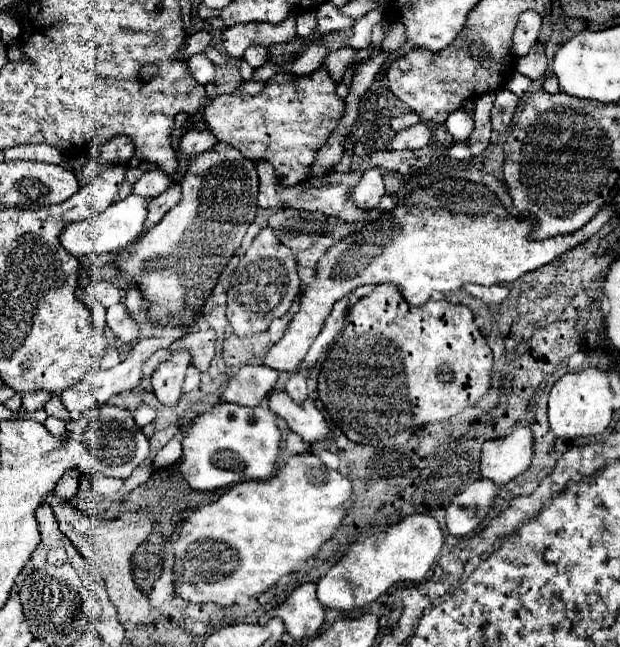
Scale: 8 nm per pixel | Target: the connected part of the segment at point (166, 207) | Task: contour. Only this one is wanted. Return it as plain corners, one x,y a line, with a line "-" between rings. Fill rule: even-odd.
171,184
161,196
157,196
157,198
149,204
149,216
147,216
144,231
153,228
179,200
181,200
181,188
179,188
179,184

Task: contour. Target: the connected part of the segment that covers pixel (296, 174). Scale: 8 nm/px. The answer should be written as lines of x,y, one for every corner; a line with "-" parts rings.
321,64
315,72
307,76
293,76
293,74
275,74
269,78
265,88
255,94
221,94
215,96
205,108
203,108
203,120
209,126
209,130
217,136
219,142
225,142
233,148
237,148
243,156
249,156
249,160
269,160
275,166
277,178
285,186
301,184
309,178
311,166
317,158
319,148
327,142
331,132
337,128
341,114
345,108
345,100
335,94
335,82
327,68

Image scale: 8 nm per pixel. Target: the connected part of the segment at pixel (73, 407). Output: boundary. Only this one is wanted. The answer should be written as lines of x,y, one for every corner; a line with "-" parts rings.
171,324
171,326
165,326
165,328
163,328
163,336
159,336
159,338
155,338
155,336
153,336
153,338
141,338
141,340
131,348
131,352
127,354
127,358
125,358
123,362
119,362
117,366
113,366
113,368
109,368
109,370
93,370
93,372
89,372
89,374
85,374
81,382
77,382
75,386
67,388
67,392
61,394
63,406
65,406
69,412
83,412
83,410
87,410
87,408
93,408
95,404
105,404
105,402
109,402
115,394
121,394
121,392
125,392
125,390
133,390
133,388
139,384
141,376
143,376
141,368
143,368
143,364
147,362
147,358
149,358
153,352
161,350
161,348
169,348
175,340
181,340
183,336
187,336
191,329
192,327
190,326

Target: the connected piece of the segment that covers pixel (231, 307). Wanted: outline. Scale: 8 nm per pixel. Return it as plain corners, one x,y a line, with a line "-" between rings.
263,228
241,256
231,286
227,290
227,320
237,336
251,336
269,328
273,318
285,316
301,294
297,262
293,252
283,246
271,228

